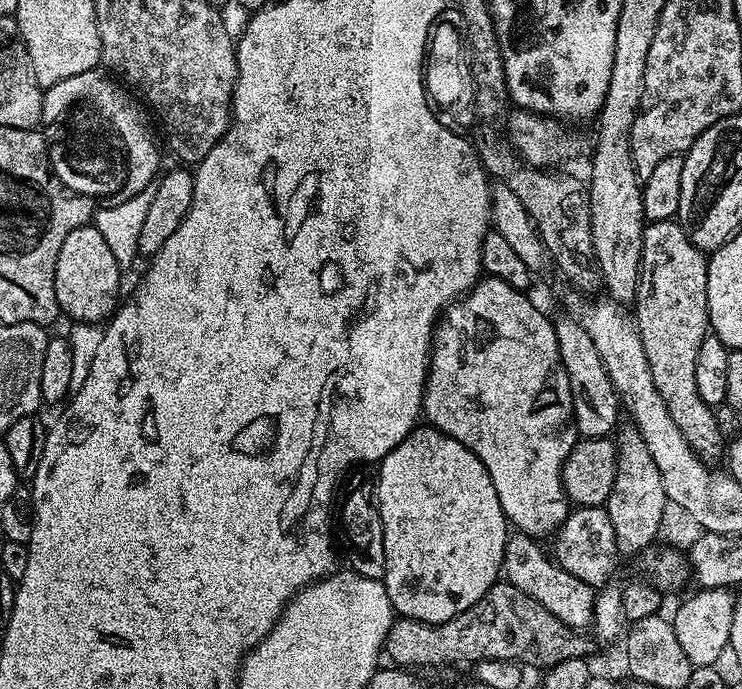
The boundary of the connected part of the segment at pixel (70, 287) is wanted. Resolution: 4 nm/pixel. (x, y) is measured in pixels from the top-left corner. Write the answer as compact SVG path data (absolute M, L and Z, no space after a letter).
M91 223L84 224L78 230L70 230L66 242L62 242L62 250L58 250L58 266L54 270L54 294L58 298L61 313L65 317L68 315L69 321L82 324L100 324L107 321L118 307L116 295L120 292L120 275L120 263L114 258L110 246L106 246L106 238L102 238L102 234L98 234L98 230Z

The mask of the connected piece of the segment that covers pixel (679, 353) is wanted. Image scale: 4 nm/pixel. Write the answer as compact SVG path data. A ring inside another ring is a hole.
M675 219L653 220L644 230L644 258L640 265L640 285L636 287L634 323L646 350L646 362L658 386L658 394L670 410L670 418L686 442L701 459L716 462L726 447L726 436L720 432L713 405L702 402L694 379L694 362L698 346L709 335L706 306L708 256L700 251Z

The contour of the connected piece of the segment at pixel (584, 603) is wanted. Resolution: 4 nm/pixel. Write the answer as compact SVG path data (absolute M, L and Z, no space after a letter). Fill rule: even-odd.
M513 533L508 540L504 551L503 575L507 583L514 585L528 596L532 596L540 605L546 606L555 617L573 630L587 629L593 620L594 602L596 601L595 588L574 577L555 561L544 554L537 546L533 537L524 533Z

